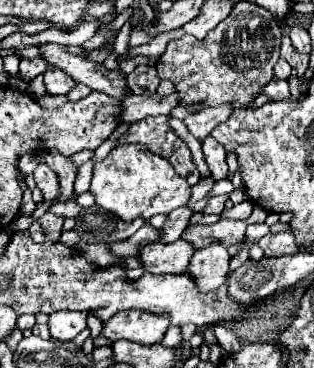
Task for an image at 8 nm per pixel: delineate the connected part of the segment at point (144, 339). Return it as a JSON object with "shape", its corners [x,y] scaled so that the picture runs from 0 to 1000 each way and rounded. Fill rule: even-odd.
{"shape":[[[389,845],[369,851],[331,889],[325,910],[350,927],[408,921],[446,938],[490,938],[510,932],[541,867],[529,856],[465,851],[465,845]]]}

